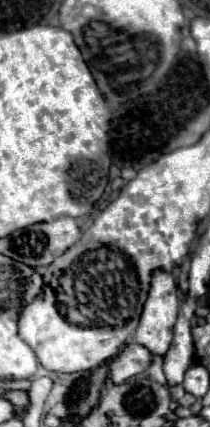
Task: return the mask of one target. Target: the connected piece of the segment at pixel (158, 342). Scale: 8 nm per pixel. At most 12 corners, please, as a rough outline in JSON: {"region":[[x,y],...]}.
{"region":[[155,268],[135,342],[163,356],[179,298],[171,272]]}

